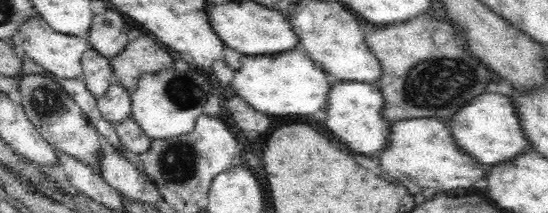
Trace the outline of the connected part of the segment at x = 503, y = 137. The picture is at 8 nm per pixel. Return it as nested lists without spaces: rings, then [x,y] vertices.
[[[482,93],[468,101],[445,124],[453,131],[453,140],[460,149],[489,167],[532,149],[531,141],[523,129],[523,122],[520,121],[519,109],[516,109],[515,102],[509,96],[503,94]]]

